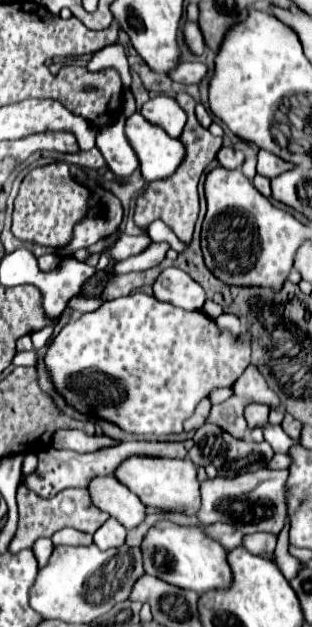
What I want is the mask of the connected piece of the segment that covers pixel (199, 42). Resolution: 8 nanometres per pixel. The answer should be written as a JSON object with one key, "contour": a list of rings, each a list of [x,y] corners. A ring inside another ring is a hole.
{"contour":[[[188,22],[182,30],[184,34],[184,42],[188,46],[188,50],[194,54],[194,56],[200,56],[204,52],[204,40],[202,40],[202,34],[200,34],[200,28],[196,22]]]}

